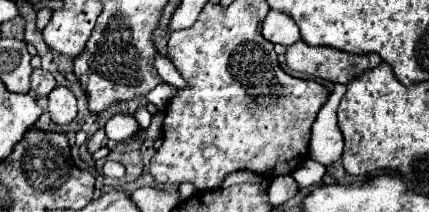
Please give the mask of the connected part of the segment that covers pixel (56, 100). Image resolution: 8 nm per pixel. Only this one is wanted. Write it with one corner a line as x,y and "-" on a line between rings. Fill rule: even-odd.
55,87
49,93
49,115
57,125
67,125
77,117
77,99
71,89

